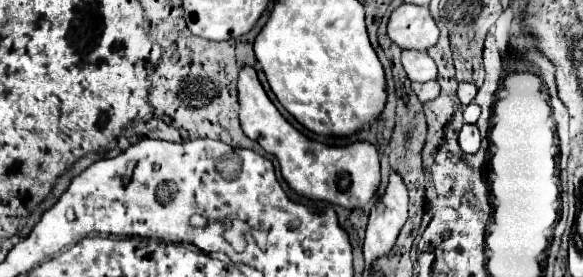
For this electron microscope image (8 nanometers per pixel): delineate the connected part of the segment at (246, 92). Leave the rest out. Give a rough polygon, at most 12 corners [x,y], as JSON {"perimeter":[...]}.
{"perimeter":[[252,66],[238,76],[242,132],[288,186],[344,208],[380,184],[370,142],[328,146],[296,130]]}

